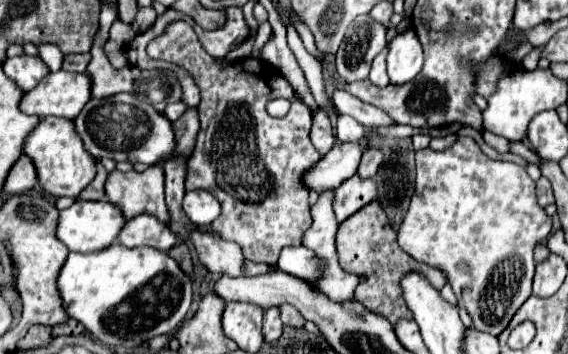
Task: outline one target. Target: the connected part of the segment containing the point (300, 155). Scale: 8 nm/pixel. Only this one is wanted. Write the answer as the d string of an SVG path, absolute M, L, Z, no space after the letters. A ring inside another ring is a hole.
M184 23L168 25L166 33L154 39L148 45L148 55L152 59L170 61L182 69L186 69L196 87L200 89L200 103L198 103L198 117L200 117L200 131L196 137L196 147L192 157L188 159L188 175L186 175L186 191L204 189L210 191L222 205L222 213L218 221L210 227L210 231L226 241L236 241L244 249L244 257L254 263L276 265L282 247L296 247L302 245L304 231L312 225L312 215L308 207L308 189L302 185L302 173L312 167L320 159L320 153L310 141L310 125L312 125L312 111L298 103L290 83L280 77L276 71L254 59L236 61L234 65L220 67L218 59L212 59L196 39L194 29ZM272 99L290 99L292 107L286 117L270 117L266 111L266 103Z

